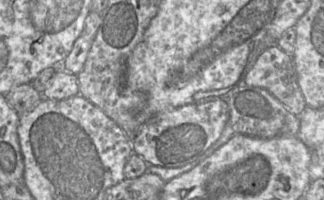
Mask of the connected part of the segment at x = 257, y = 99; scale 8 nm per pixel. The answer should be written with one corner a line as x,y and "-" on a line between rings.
241,85
224,99
229,106
229,123
235,133
255,138
271,139
296,136
300,128
299,116
291,113
275,96
264,88

